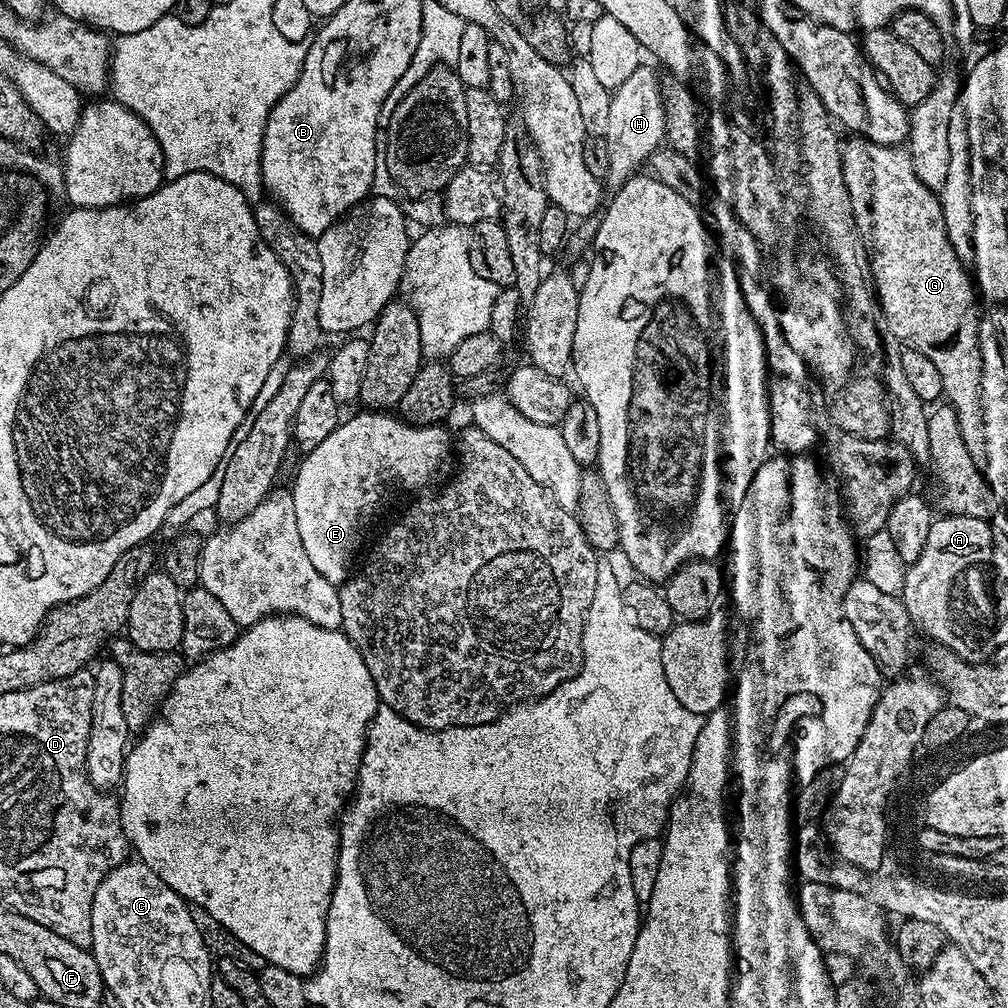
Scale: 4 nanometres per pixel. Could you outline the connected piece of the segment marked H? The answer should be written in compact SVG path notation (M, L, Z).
M642 66L611 93L607 125L603 135L606 151L610 154L610 170L606 181L609 189L623 186L631 176L637 175L639 166L647 165L648 159L665 143L664 94L662 80L656 77L657 69Z

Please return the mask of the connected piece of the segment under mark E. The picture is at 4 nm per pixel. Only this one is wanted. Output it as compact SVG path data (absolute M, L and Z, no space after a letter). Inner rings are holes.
M360 410L357 416L345 419L330 434L330 438L326 438L322 442L322 446L318 446L313 452L307 453L303 457L304 461L300 464L300 469L296 472L296 481L290 485L290 491L294 498L294 515L298 518L298 535L302 537L302 546L306 550L306 555L310 558L310 562L314 565L314 570L318 570L318 574L322 574L322 578L326 578L326 582L337 586L344 583L350 575L348 567L352 564L352 559L356 556L356 551L360 548L360 543L364 540L364 531L372 524L372 519L376 516L376 511L380 508L380 503L384 500L384 495L391 490L392 487L401 488L404 492L412 492L415 488L424 488L440 471L444 468L444 463L451 457L454 452L453 445L448 444L447 427L438 424L410 424L407 420L396 414L389 414L384 410Z

